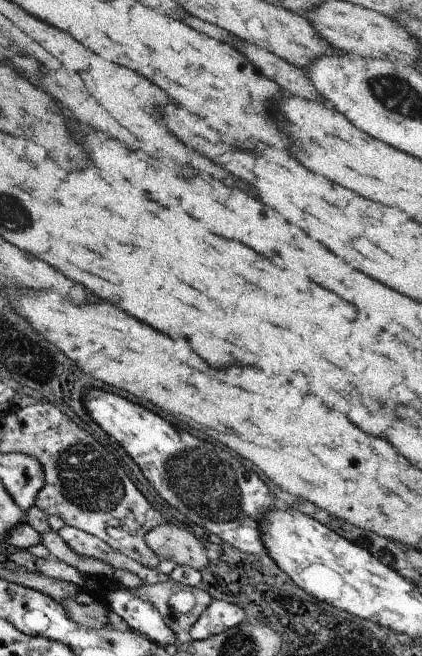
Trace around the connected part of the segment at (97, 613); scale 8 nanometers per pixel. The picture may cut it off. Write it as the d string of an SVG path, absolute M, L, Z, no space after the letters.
M61 598L59 604L67 612L69 620L75 622L77 626L92 629L110 628L107 624L107 612L105 612L104 604L98 600L92 600L88 605L80 605L71 598Z

